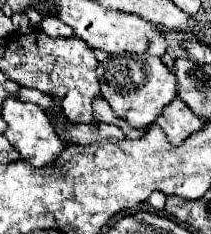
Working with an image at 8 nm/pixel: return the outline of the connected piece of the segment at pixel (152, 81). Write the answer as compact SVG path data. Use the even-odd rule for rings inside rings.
M111 54L105 62L101 62L101 92L123 120L127 120L133 128L143 128L153 124L165 104L177 96L177 76L161 62L161 58Z

